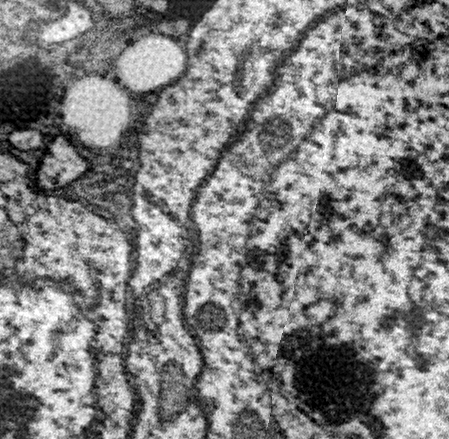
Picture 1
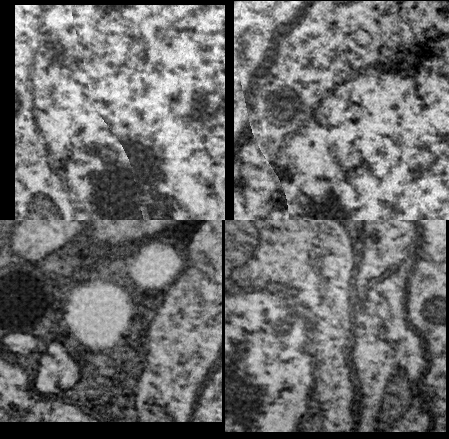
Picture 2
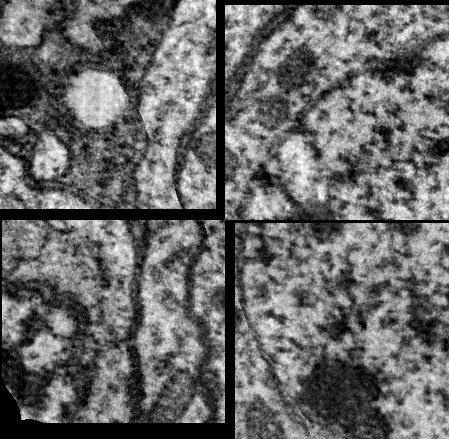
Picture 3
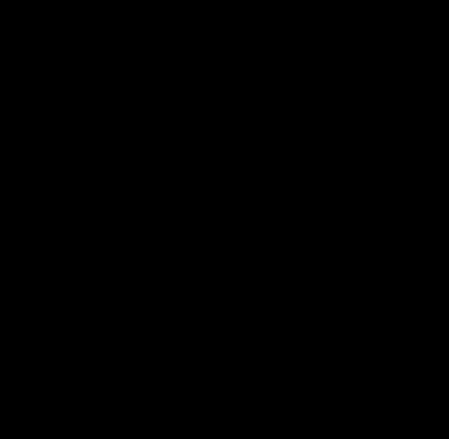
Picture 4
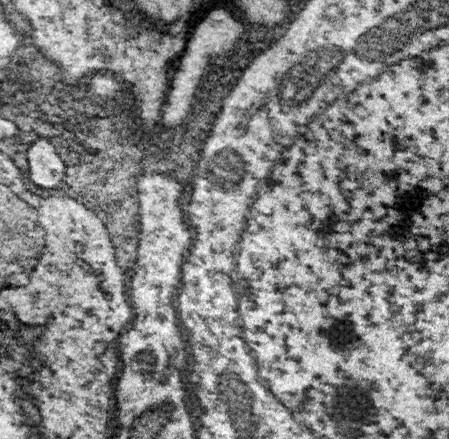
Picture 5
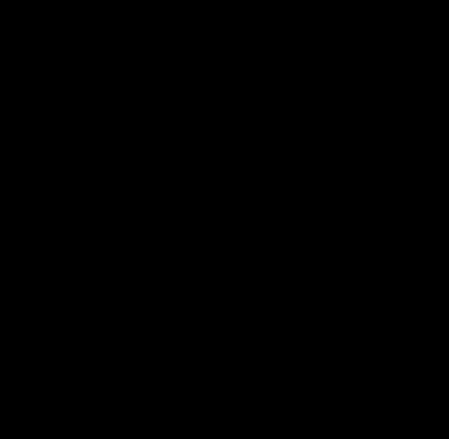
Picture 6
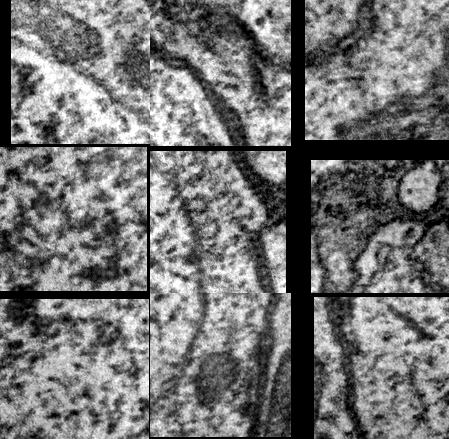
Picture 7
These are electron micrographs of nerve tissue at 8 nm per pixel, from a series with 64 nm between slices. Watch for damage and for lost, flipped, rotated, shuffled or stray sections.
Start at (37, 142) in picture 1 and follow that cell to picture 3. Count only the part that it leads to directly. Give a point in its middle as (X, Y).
(11, 127)

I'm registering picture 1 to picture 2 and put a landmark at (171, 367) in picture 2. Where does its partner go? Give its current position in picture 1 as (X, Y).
(169, 163)

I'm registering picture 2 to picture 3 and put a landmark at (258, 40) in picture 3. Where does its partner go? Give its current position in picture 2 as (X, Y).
(271, 33)

